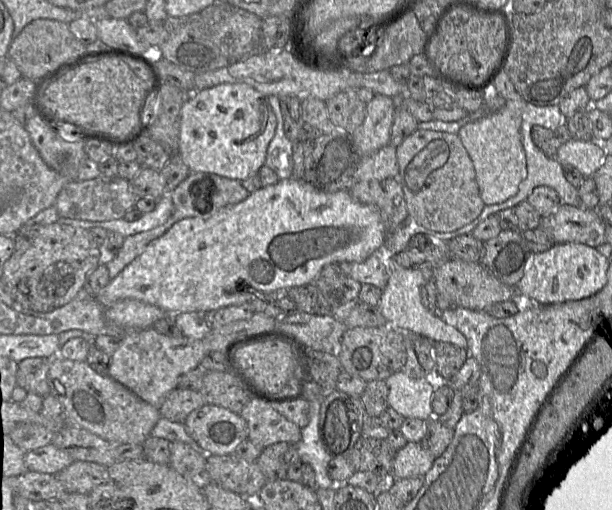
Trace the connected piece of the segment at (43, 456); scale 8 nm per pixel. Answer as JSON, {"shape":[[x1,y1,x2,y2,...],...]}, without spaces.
{"shape":[[52,443,24,451,25,465,32,471,56,474,73,461,73,458,66,451]]}

